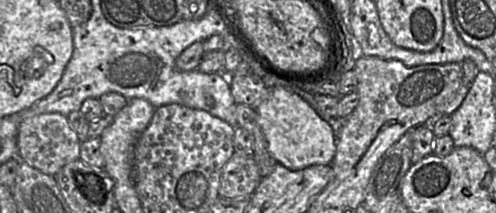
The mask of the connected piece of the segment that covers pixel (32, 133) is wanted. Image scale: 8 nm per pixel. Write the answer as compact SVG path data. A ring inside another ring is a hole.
M46 113L21 122L17 135L17 155L44 174L55 176L66 164L79 159L82 141L72 129L66 116Z

